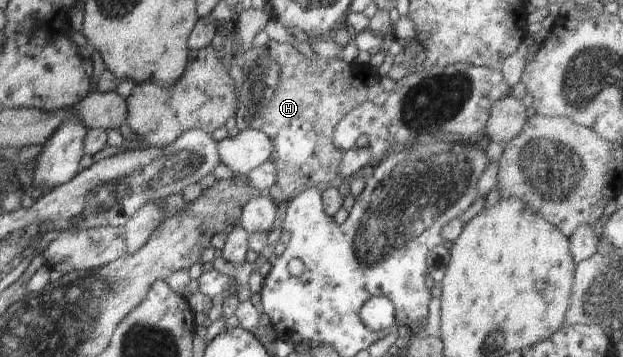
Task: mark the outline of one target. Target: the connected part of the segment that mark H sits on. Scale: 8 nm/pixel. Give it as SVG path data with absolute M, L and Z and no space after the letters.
M268 41L262 47L253 47L240 55L242 65L242 87L238 93L238 116L244 117L249 129L264 131L274 145L270 155L278 169L276 186L282 189L289 199L297 197L302 191L312 187L325 188L337 183L338 169L342 153L333 145L333 133L336 125L354 107L372 103L385 105L389 92L381 87L381 77L376 68L370 65L345 63L341 58L308 59L299 53L292 45Z

